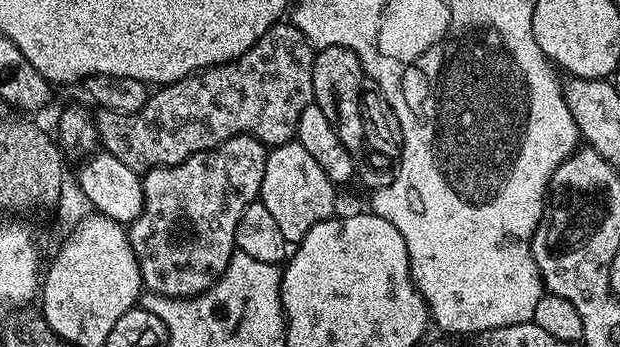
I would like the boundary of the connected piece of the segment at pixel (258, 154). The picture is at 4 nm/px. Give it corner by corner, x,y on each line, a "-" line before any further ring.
235,135
186,161
169,167
152,167
143,172
144,211
127,228
128,240
140,263
144,287
154,295
182,299
200,295
219,279
236,250
236,230
242,213
257,202
262,173
266,169
269,148
252,135

